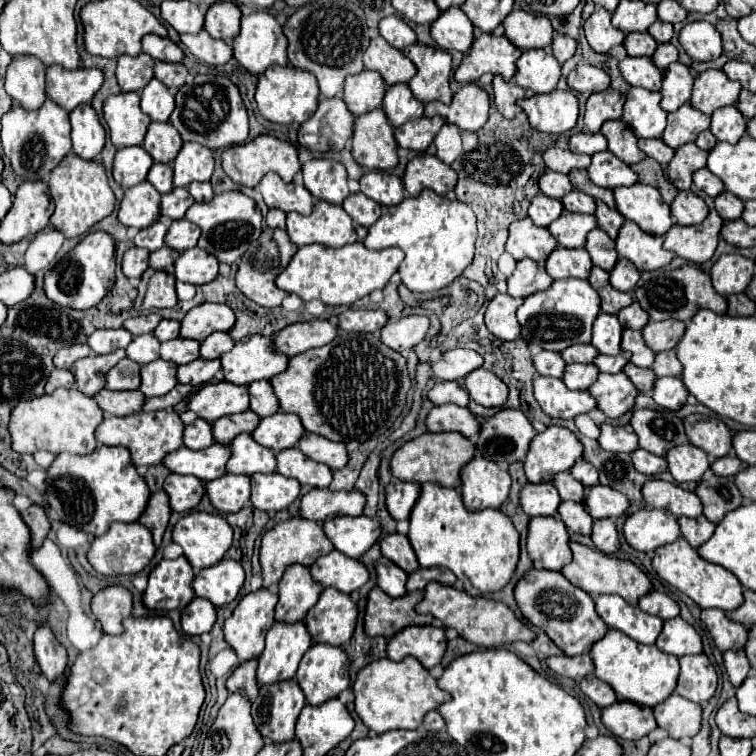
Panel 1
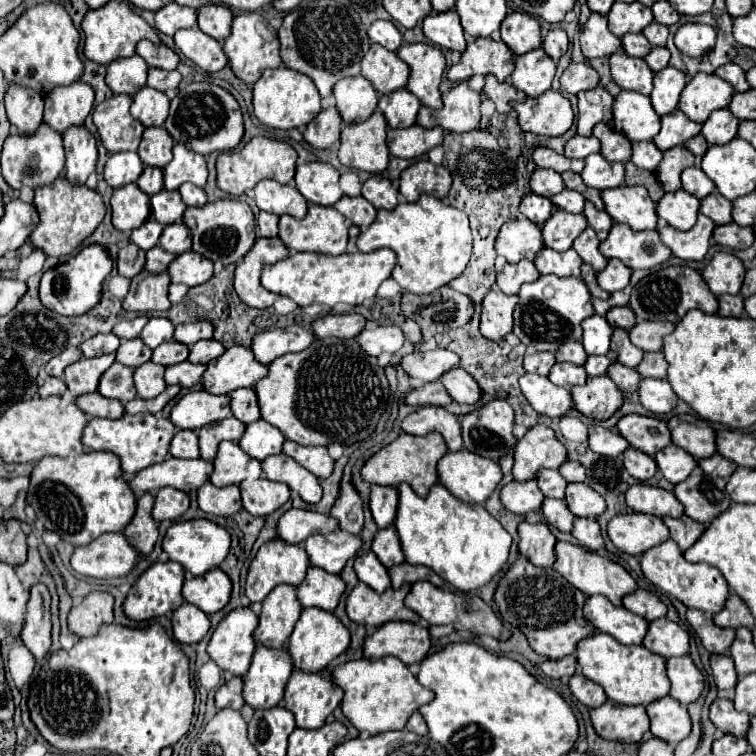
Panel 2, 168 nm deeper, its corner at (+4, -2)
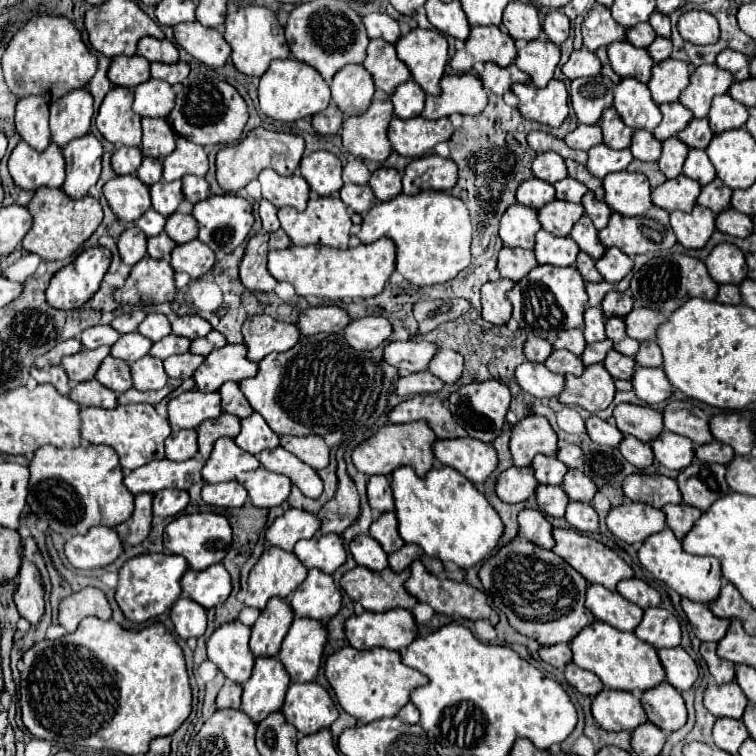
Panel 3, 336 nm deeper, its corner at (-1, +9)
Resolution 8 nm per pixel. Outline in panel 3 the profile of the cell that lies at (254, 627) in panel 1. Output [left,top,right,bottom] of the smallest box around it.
[206,621,254,685]

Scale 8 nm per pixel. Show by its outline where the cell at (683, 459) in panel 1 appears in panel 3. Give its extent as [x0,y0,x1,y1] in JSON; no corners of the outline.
[650,431,694,469]

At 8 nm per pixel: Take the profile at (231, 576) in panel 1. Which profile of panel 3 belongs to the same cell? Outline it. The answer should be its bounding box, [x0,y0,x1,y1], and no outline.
[180,565,230,609]

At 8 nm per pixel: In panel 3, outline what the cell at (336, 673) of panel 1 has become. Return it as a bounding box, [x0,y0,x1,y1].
[282,683,338,735]

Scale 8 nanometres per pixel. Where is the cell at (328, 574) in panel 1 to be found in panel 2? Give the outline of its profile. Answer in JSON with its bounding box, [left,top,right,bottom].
[299,568,347,612]

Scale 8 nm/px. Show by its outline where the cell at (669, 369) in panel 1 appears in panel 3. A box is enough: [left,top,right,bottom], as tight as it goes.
[634,339,662,367]

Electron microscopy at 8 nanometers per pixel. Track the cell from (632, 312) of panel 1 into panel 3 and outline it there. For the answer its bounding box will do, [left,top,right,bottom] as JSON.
[602,291,632,317]

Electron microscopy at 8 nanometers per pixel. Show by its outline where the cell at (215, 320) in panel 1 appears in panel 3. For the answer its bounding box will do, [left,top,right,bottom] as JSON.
[172,315,212,341]

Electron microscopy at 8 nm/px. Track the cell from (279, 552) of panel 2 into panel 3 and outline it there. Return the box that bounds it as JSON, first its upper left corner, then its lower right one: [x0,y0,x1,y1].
[246,547,308,611]

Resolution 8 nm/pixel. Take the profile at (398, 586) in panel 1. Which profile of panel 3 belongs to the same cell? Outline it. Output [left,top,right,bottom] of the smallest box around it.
[350,535,388,571]

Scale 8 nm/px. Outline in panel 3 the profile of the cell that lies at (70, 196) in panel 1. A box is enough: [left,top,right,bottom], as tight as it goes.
[22,189,102,261]

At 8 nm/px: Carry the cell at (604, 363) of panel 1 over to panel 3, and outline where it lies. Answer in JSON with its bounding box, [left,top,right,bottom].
[582,339,612,367]

